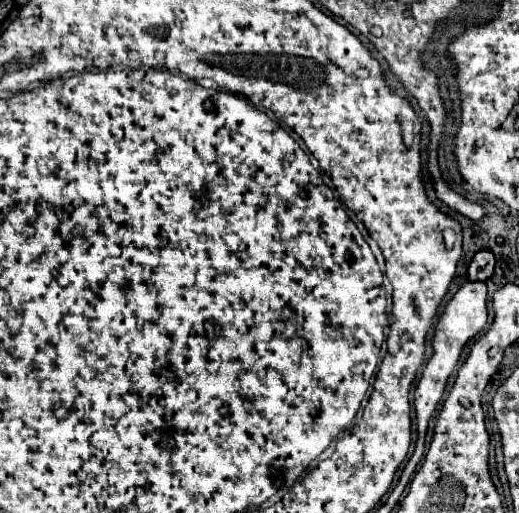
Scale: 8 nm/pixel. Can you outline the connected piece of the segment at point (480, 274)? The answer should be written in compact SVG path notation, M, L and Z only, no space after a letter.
M482 249L474 255L474 259L470 261L470 267L468 267L468 279L470 281L486 281L492 277L494 273L494 255L490 249Z

